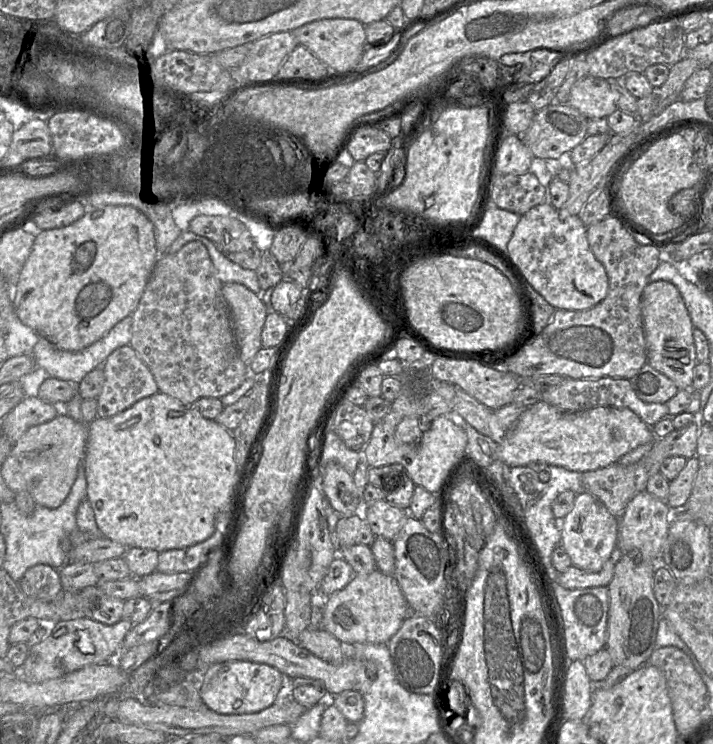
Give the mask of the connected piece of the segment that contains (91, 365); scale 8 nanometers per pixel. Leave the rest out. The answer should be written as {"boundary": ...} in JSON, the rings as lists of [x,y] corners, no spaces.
{"boundary":[[[132,315],[126,316],[118,322],[105,336],[90,346],[77,352],[63,351],[52,344],[46,339],[39,338],[37,344],[33,349],[33,357],[36,365],[43,368],[50,376],[50,378],[57,378],[65,380],[70,383],[79,384],[86,374],[104,364],[107,357],[117,348],[128,345],[132,338]]]}

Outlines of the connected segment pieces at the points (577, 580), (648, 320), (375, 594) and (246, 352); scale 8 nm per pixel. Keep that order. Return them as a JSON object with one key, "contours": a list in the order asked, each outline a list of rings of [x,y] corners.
{"contours":[[[[610,558],[598,572],[589,572],[571,565],[566,571],[559,573],[555,581],[570,590],[591,587],[607,587],[614,574],[616,558]]],[[[659,280],[645,286],[641,296],[641,314],[646,341],[647,363],[671,379],[678,390],[690,389],[696,366],[693,324],[678,289],[670,282]]],[[[376,569],[369,574],[355,574],[343,589],[327,597],[322,628],[336,637],[344,645],[353,645],[356,643],[388,643],[408,615],[410,615],[410,607],[396,579]]],[[[223,283],[222,293],[229,307],[240,358],[250,366],[262,347],[261,333],[268,314],[266,305],[256,293],[239,283]]]]}

